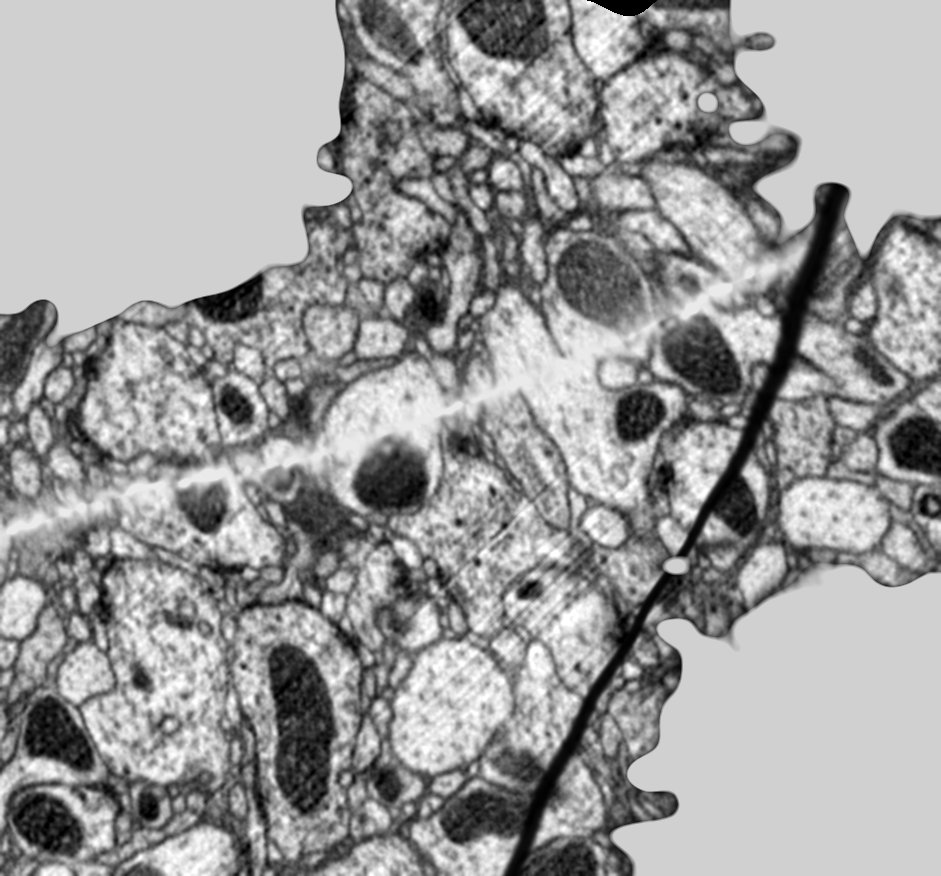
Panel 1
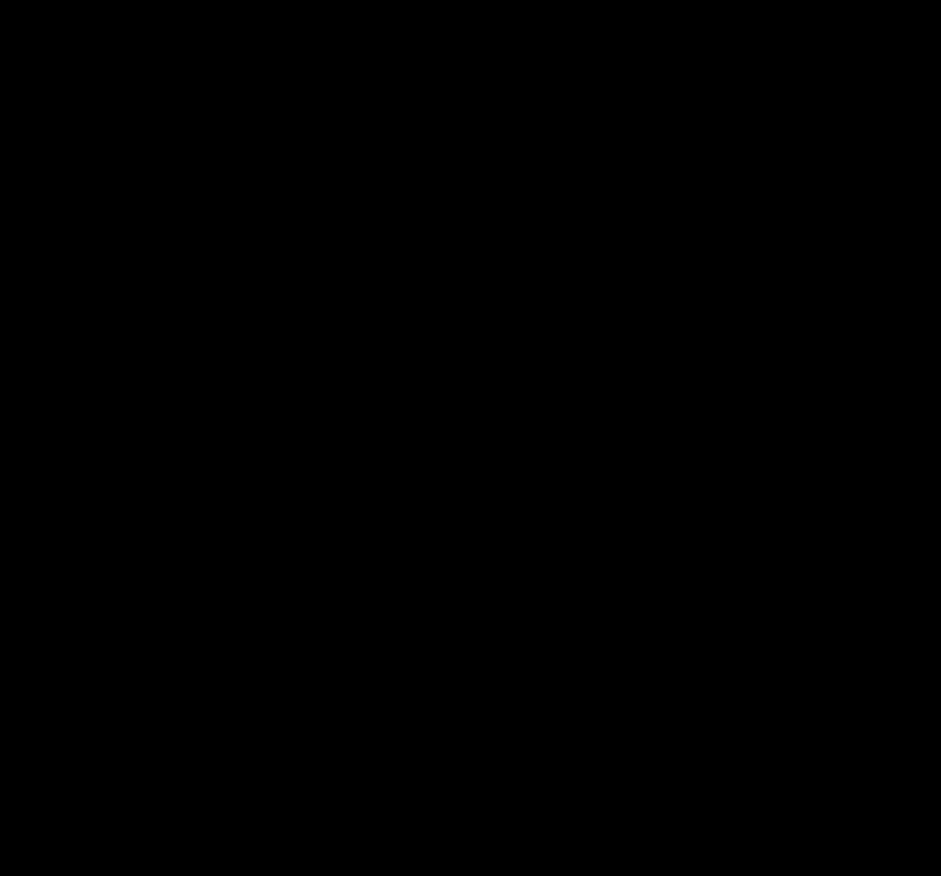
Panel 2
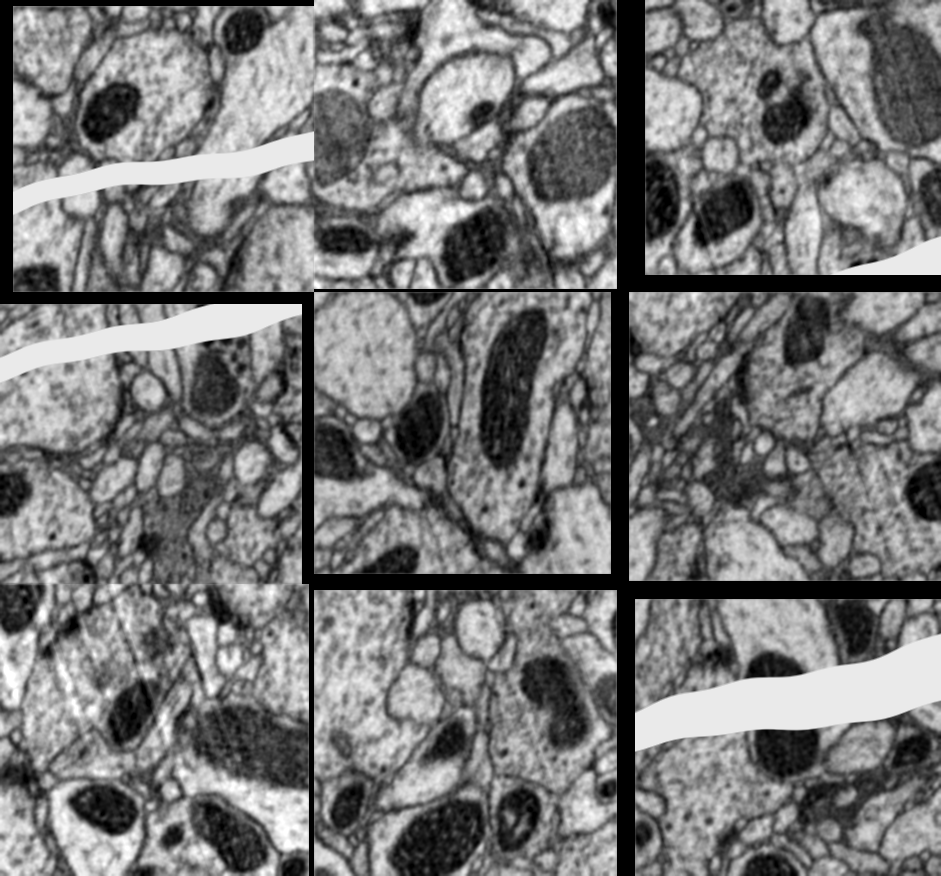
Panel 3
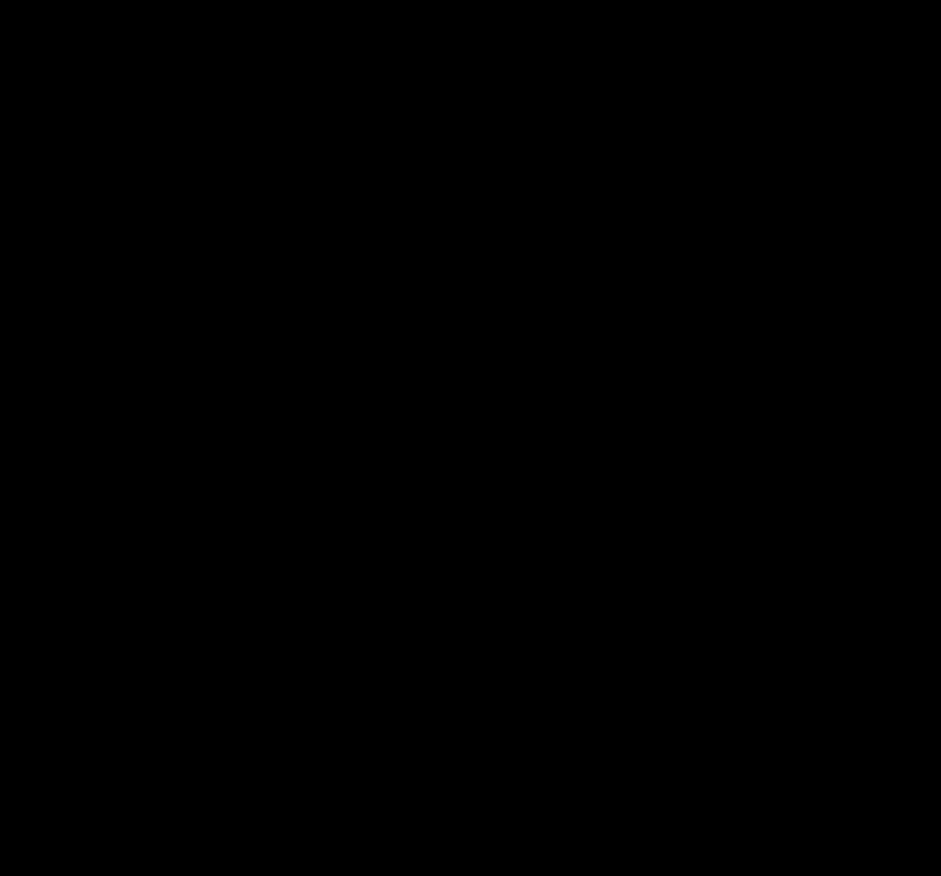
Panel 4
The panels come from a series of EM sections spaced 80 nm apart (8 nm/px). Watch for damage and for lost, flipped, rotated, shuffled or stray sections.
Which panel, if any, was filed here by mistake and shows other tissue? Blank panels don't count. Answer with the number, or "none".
none

